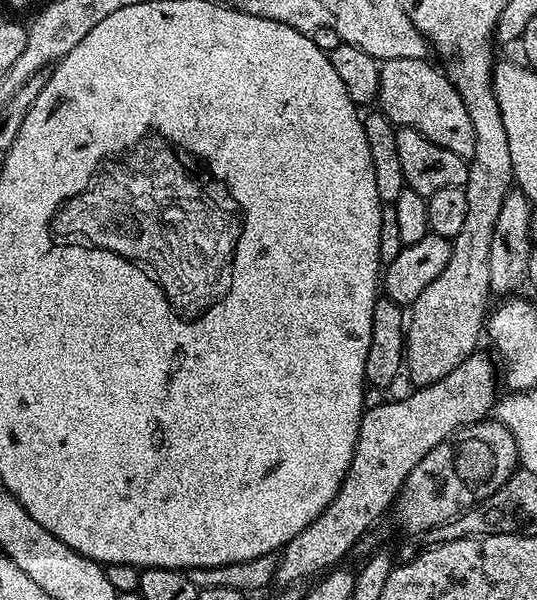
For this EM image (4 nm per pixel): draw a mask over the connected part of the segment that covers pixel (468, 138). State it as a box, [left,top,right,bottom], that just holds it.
[377,58,476,157]

